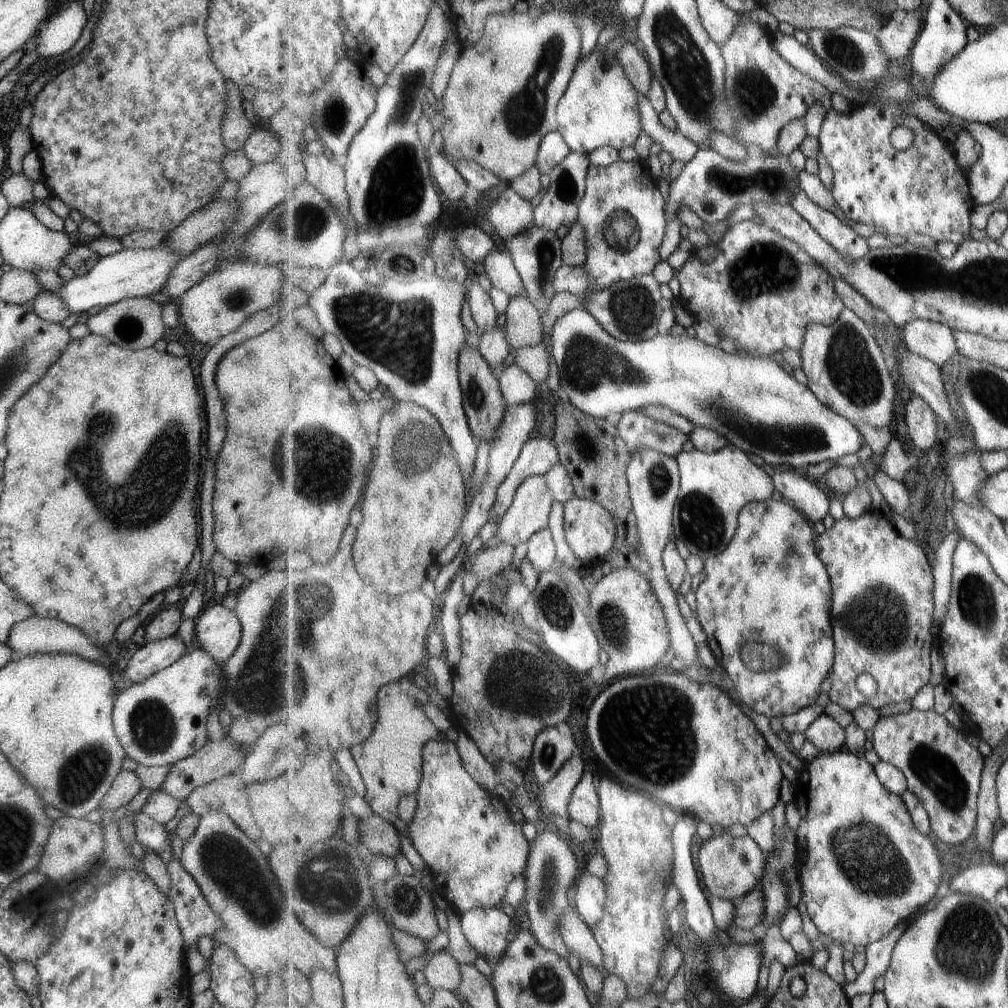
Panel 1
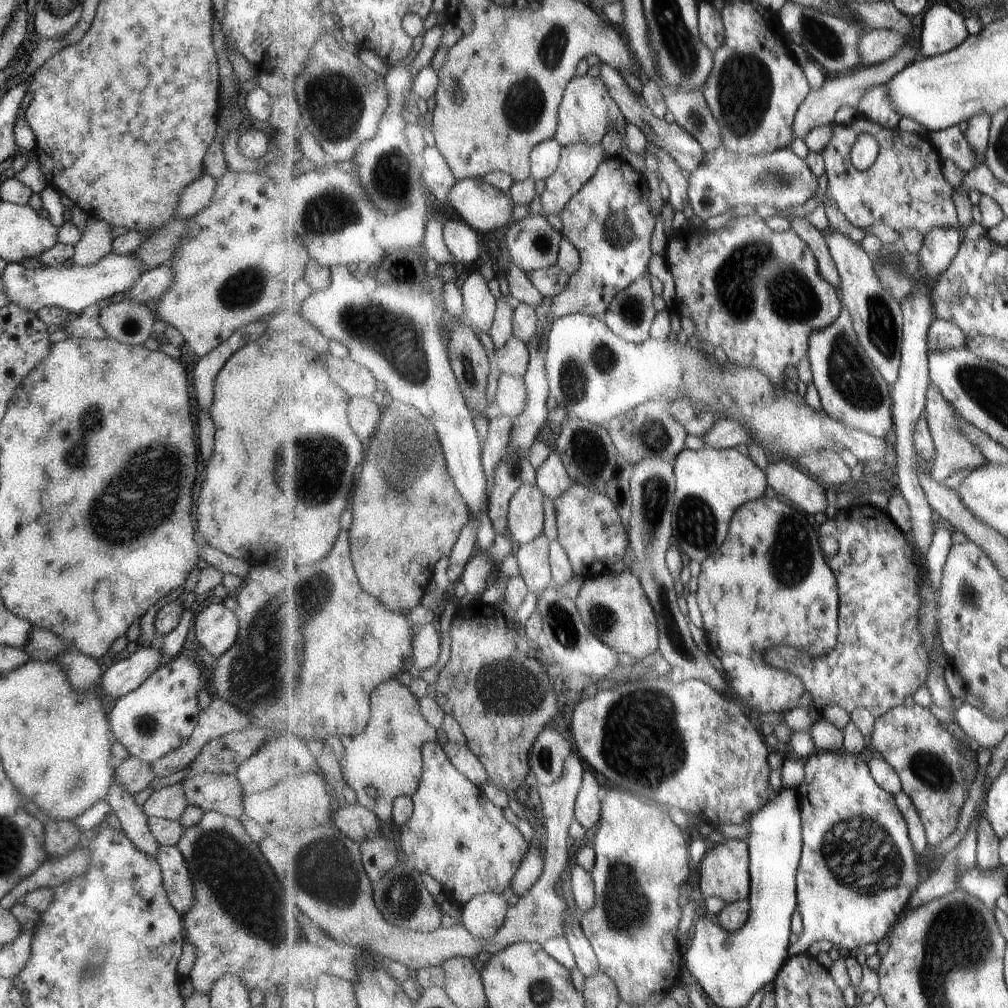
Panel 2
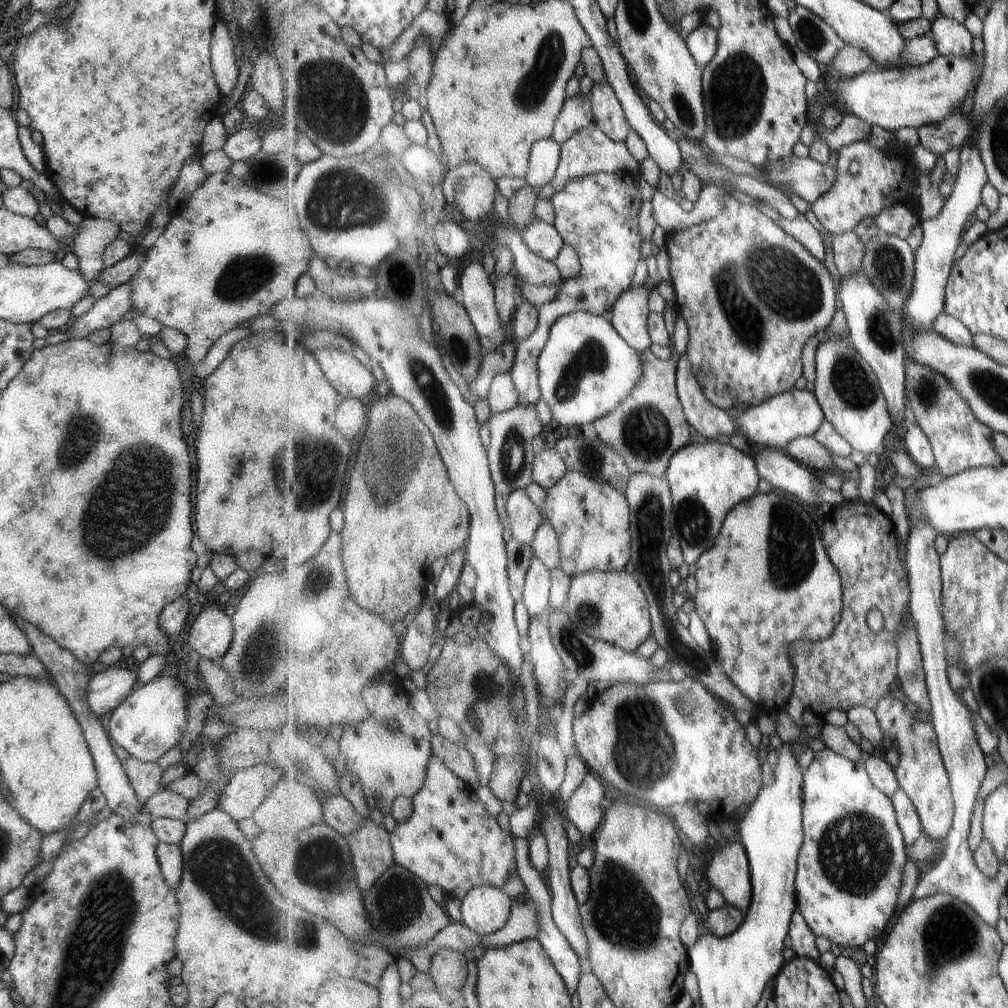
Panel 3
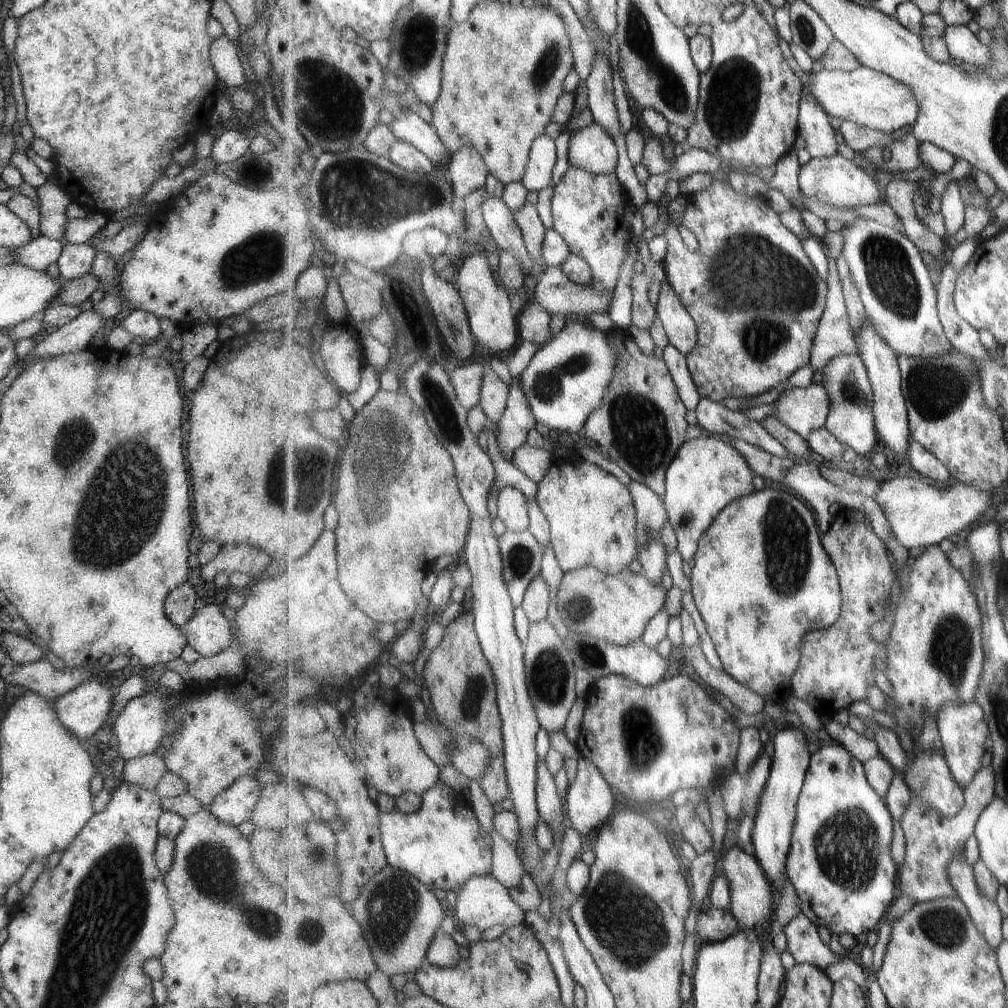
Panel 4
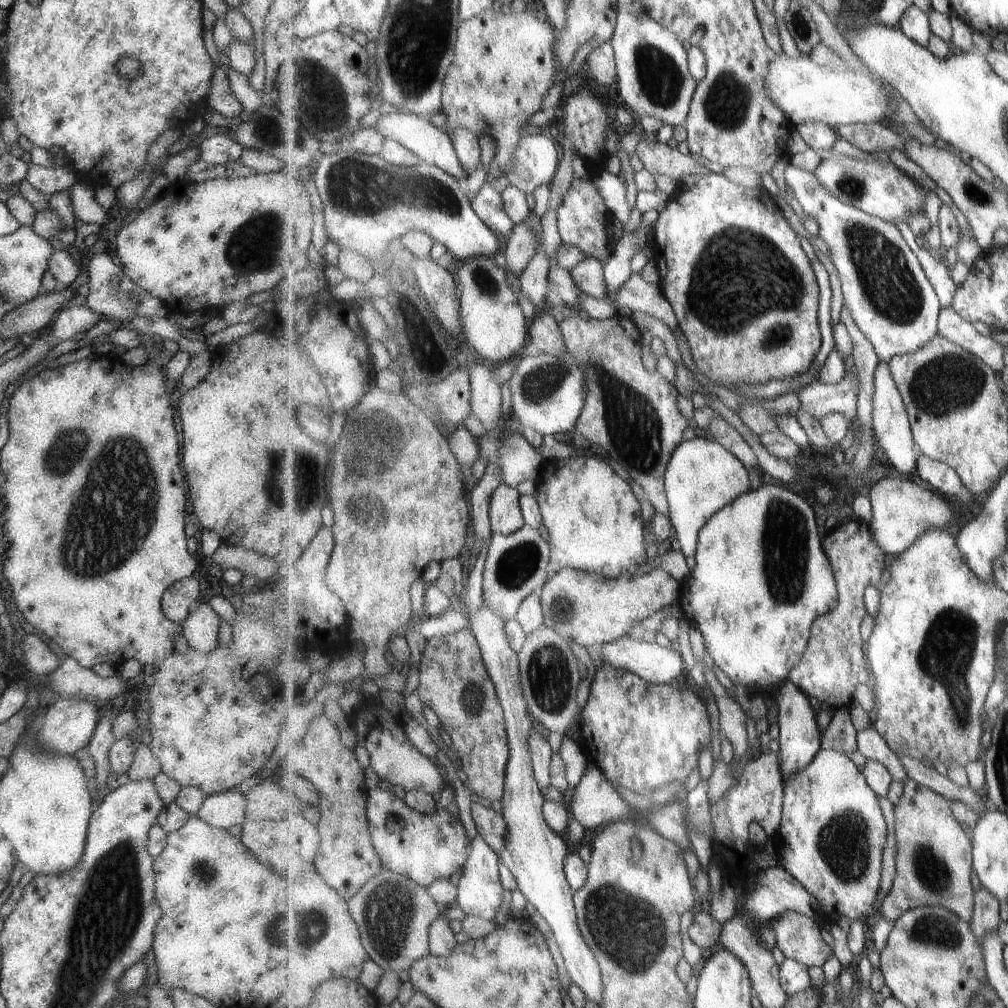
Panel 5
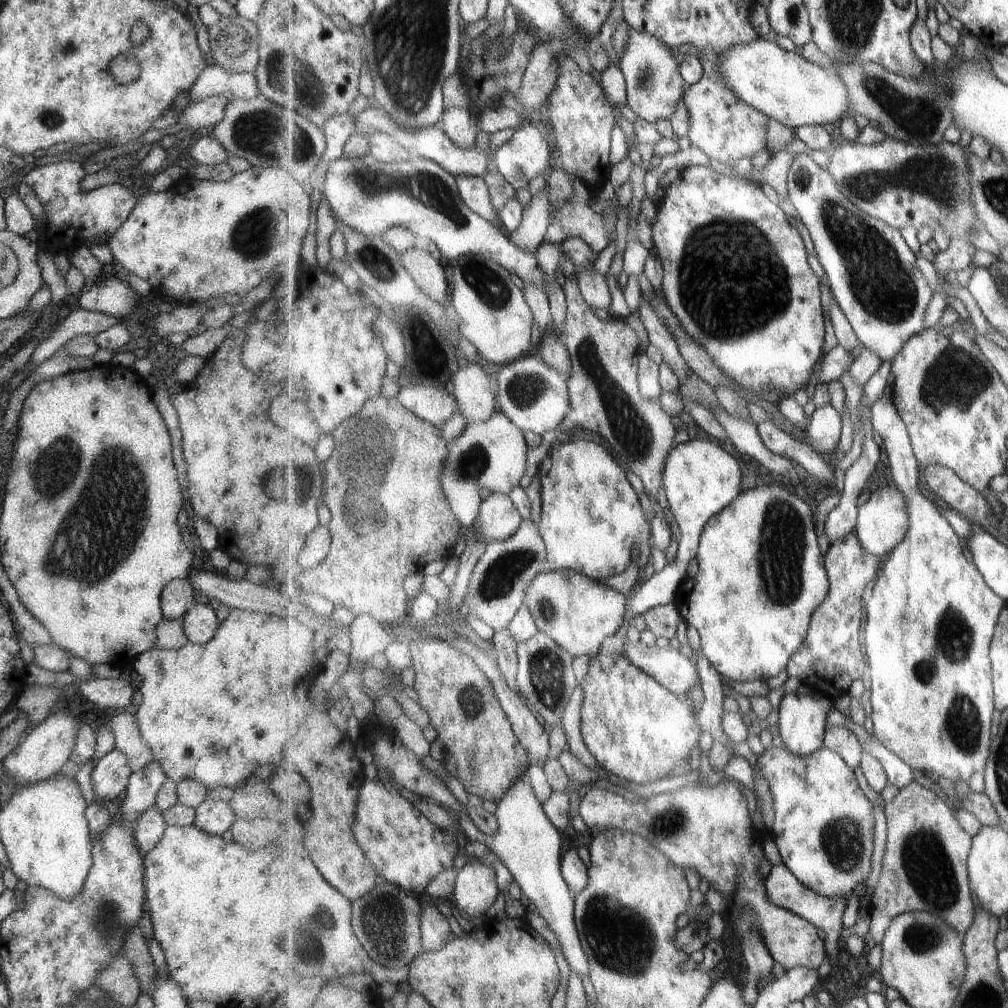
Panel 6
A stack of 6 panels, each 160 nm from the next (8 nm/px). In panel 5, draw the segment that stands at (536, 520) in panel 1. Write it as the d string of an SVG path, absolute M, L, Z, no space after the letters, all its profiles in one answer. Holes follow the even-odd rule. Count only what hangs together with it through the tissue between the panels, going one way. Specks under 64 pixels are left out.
M504 483L491 496L490 522L493 533L511 535L526 526L522 514L521 494Z

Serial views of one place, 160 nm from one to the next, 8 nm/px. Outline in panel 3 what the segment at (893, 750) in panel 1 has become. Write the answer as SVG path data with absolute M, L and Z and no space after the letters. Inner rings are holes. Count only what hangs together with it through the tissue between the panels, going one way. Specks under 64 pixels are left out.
M891 696L879 700L875 714L889 746L895 748L900 757L893 767L900 789L911 798L925 832L933 838L946 838L954 824L956 805L934 725L926 720L917 720L911 710L905 709L905 702Z

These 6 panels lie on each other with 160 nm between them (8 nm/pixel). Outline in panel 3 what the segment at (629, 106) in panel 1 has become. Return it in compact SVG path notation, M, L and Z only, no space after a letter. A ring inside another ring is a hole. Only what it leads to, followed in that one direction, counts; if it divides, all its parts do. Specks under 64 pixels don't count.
M578 93L566 101L562 115L555 122L552 139L563 145L579 130L583 130L583 128L587 128L587 126L591 126L594 123L591 94L583 96L583 94Z

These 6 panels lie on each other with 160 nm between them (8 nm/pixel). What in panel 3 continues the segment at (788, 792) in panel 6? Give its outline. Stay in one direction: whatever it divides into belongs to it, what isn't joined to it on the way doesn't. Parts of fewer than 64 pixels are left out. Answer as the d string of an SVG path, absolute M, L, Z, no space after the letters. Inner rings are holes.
M828 747L814 754L811 766L804 773L804 795L802 798L804 799L803 824L805 837L803 838L802 852L799 854L798 872L796 875L798 911L806 918L807 924L810 925L811 930L817 937L826 937L839 947L861 948L867 940L874 941L879 940L879 938L886 938L898 916L897 900L899 900L899 890L903 886L903 870L908 862L906 841L899 827L893 802L879 788L875 788L863 762L860 763L859 761L843 757Z

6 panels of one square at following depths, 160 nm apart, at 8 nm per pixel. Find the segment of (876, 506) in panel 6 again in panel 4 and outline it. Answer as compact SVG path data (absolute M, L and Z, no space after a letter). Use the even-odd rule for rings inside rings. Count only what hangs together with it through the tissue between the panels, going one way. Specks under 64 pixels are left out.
M897 477L889 481L881 481L875 500L887 516L895 538L912 553L917 553L929 546L940 544L949 536L971 528L992 506L993 496L969 484L953 484L943 490L937 486L929 486L915 478Z

